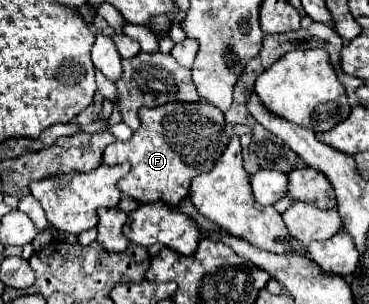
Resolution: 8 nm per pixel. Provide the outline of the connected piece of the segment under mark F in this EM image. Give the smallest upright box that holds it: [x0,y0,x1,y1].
[104,100,230,206]

